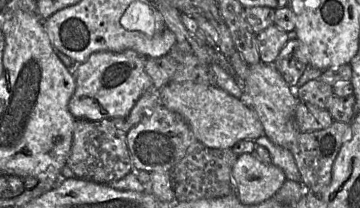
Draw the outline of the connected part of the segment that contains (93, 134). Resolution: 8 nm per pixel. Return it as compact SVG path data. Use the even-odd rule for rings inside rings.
M76 119L66 165L73 171L75 178L100 184L119 180L134 170L127 147L126 133L117 129L111 119L98 121Z

